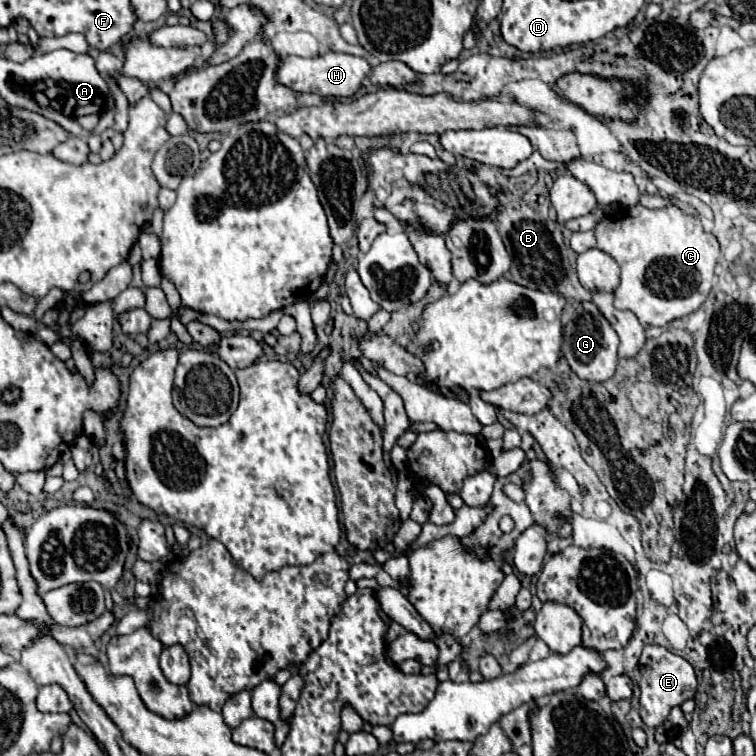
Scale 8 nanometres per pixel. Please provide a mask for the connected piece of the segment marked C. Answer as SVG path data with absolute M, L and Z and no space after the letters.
M643 205L621 207L597 223L595 237L597 237L597 247L609 253L621 267L621 283L613 293L615 307L633 311L641 321L641 325L665 327L673 319L691 315L709 297L721 251L717 237L703 229L699 217L687 215L675 205L667 205L663 209L647 209Z

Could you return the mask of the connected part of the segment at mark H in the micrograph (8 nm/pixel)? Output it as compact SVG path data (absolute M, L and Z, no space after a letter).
M327 53L319 55L315 59L303 59L303 57L285 57L283 65L277 71L277 81L303 93L317 93L321 97L353 97L369 77L373 65L355 55L347 53Z

